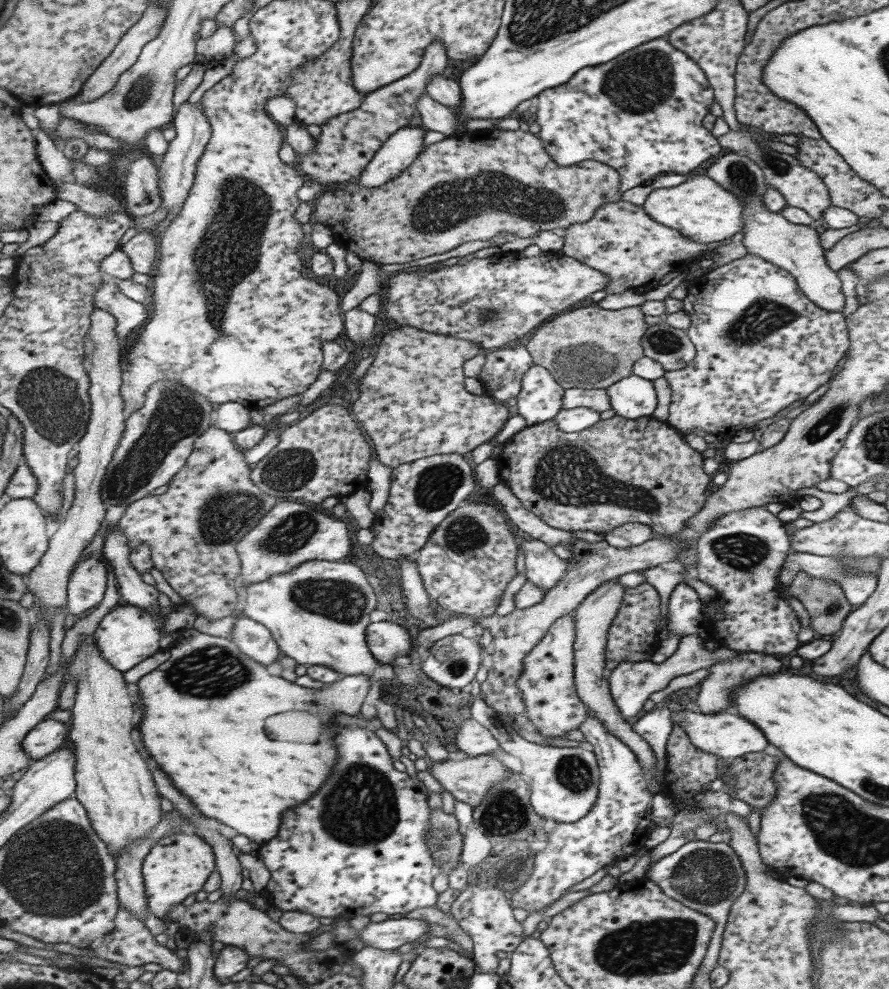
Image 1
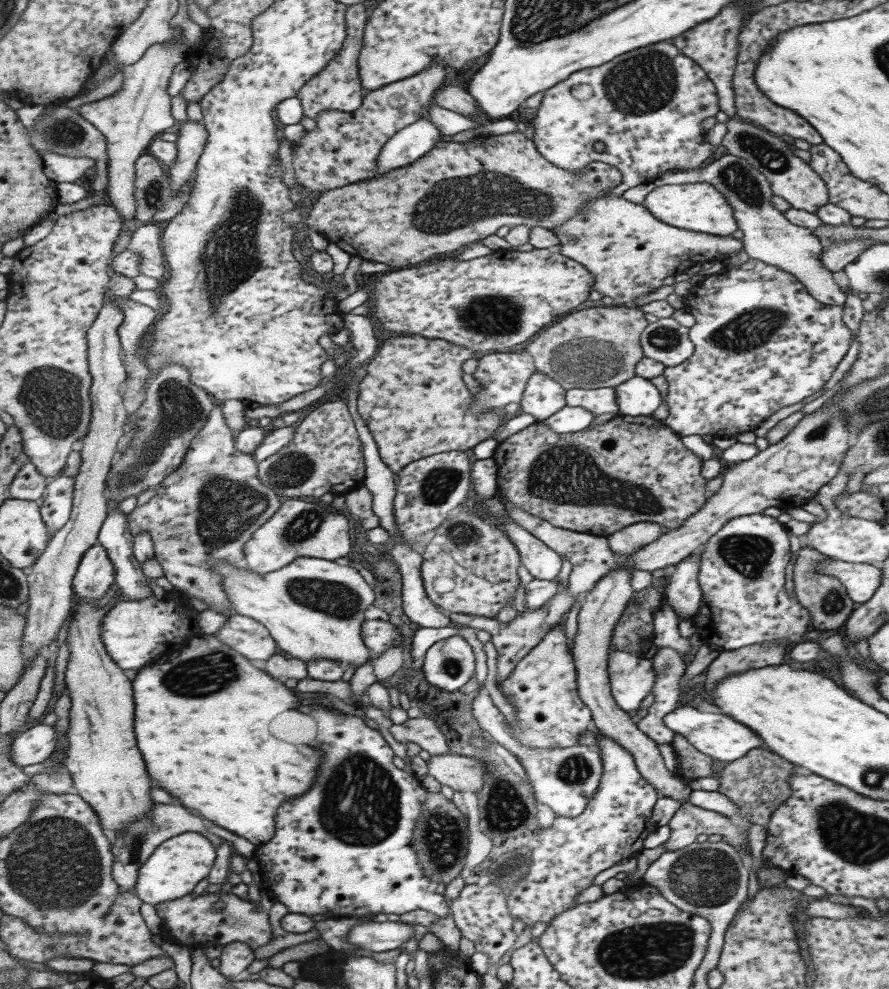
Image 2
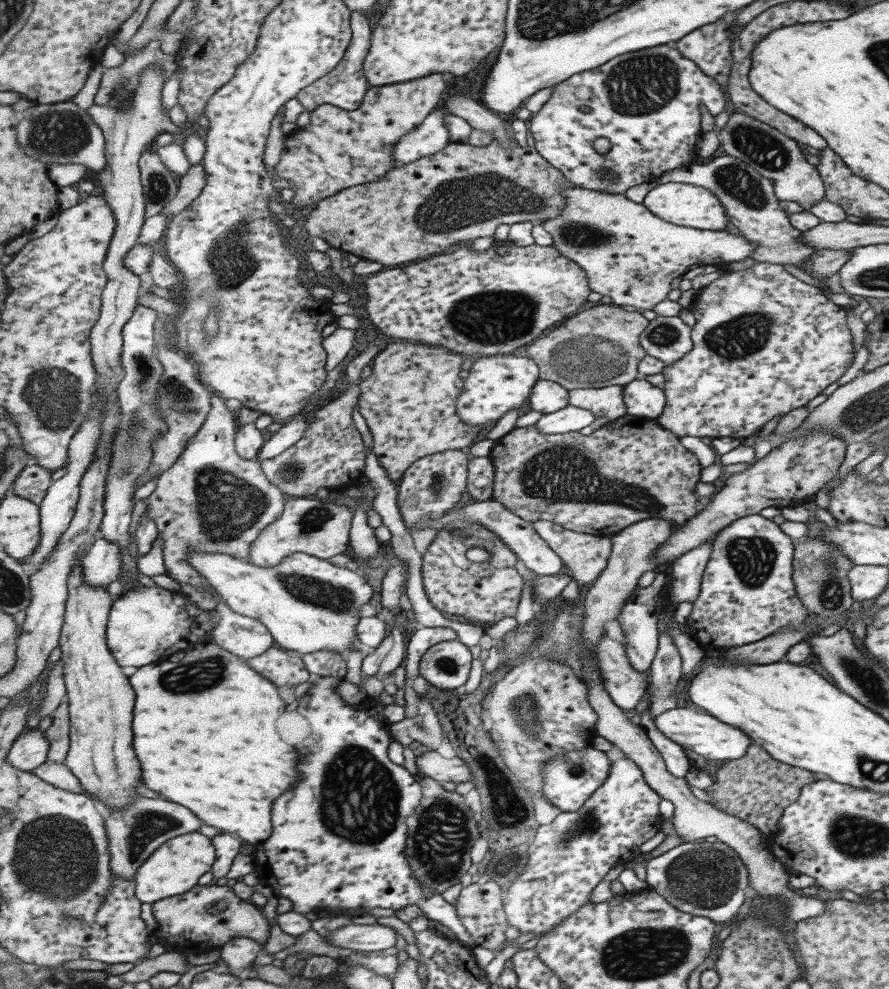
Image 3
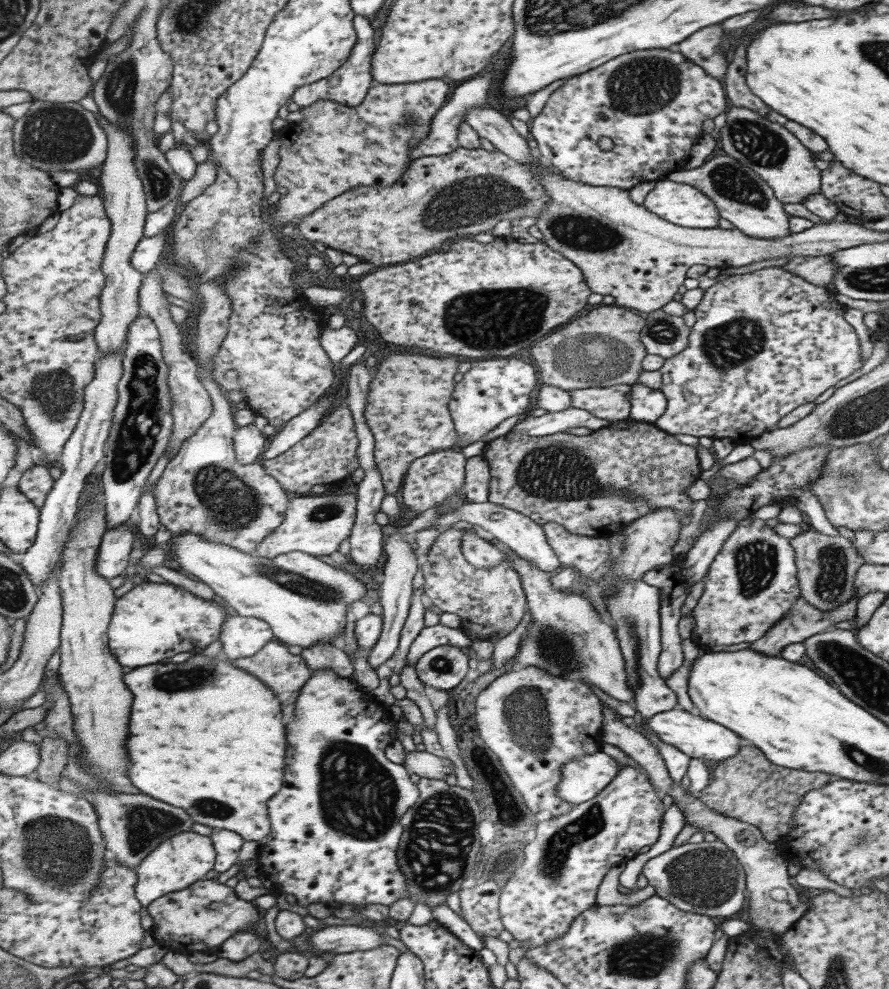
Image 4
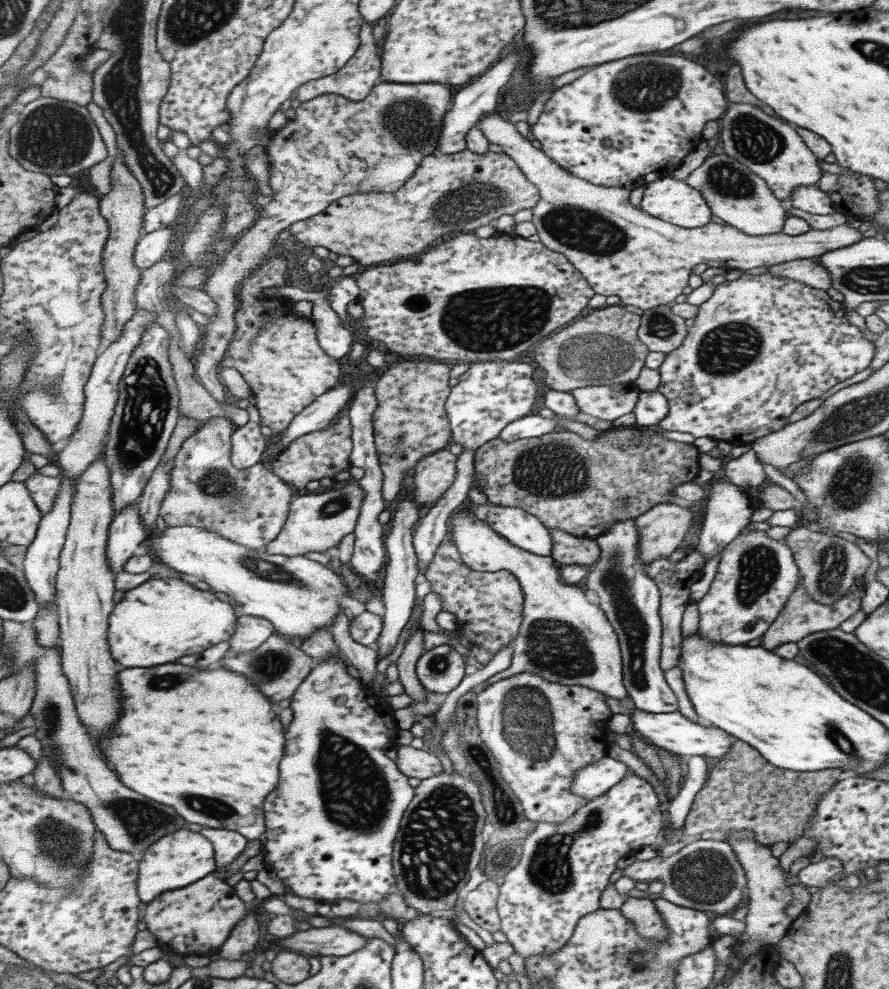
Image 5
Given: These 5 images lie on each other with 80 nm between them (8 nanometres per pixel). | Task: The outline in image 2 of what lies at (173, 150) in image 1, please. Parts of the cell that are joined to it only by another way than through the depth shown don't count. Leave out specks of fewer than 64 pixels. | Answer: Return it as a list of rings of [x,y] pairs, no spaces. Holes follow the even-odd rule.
[[[190,119],[180,122],[177,161],[169,165],[169,176],[172,184],[172,195],[174,196],[186,187],[186,182],[198,169],[199,160],[206,150],[206,144],[210,133],[203,119],[193,121]]]

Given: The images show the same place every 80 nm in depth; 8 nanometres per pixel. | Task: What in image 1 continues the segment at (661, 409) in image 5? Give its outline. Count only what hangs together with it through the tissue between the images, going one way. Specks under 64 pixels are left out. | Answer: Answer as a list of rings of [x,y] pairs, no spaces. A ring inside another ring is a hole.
[[[630,375],[605,388],[609,408],[615,415],[638,419],[651,416],[656,408],[656,393],[651,381]]]

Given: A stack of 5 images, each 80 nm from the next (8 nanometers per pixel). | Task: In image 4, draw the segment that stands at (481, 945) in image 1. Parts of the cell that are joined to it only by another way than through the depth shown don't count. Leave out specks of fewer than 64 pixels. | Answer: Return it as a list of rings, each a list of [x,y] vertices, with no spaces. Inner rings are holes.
[[[489,877],[483,884],[459,892],[461,914],[466,922],[475,929],[479,938],[497,935],[503,930],[499,917],[498,898],[500,888]]]

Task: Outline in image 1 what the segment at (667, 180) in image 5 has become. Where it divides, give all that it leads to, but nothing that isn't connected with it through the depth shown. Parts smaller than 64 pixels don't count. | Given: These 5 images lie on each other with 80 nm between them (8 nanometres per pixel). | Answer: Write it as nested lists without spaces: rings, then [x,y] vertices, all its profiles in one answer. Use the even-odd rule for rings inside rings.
[[[690,175],[685,182],[669,188],[656,188],[645,197],[643,210],[651,220],[679,231],[698,243],[724,241],[743,228],[743,207],[728,190],[719,188],[705,175]]]

